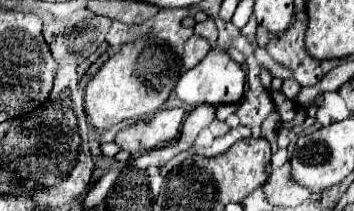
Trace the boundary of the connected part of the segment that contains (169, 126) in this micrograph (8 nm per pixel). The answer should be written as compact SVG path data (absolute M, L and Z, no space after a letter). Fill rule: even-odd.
M171 108L157 112L151 122L139 122L121 130L115 138L115 144L121 150L129 150L131 154L153 150L161 144L173 142L181 134L181 126L185 120L183 108Z

